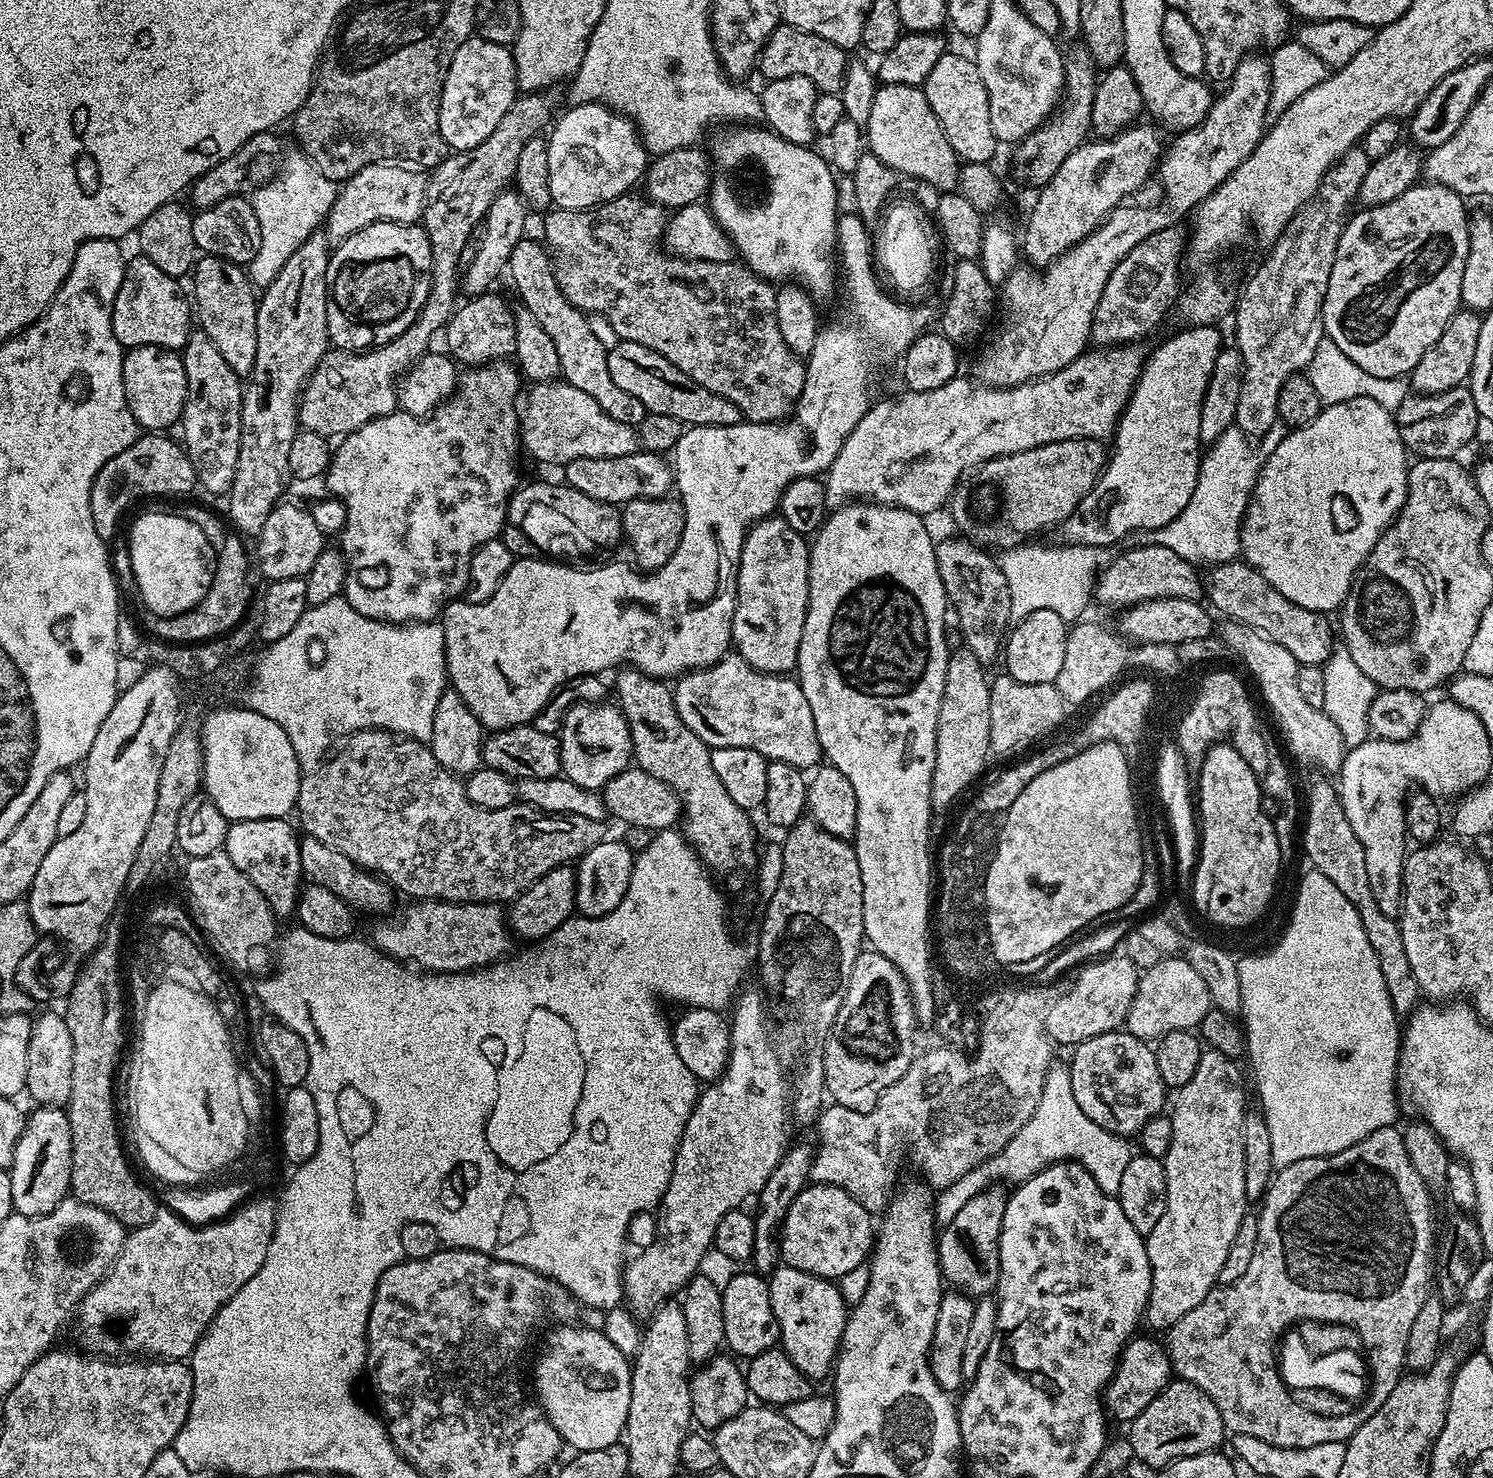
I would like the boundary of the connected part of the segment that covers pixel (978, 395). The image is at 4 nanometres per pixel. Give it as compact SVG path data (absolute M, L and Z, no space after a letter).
M1136 342L1123 346L1100 346L1085 351L1084 355L1070 362L1070 366L1054 374L1028 380L1013 388L990 388L972 378L957 378L946 382L946 386L938 386L938 390L904 390L901 396L877 399L862 422L854 426L850 438L846 438L842 450L838 450L838 458L834 458L828 467L826 487L829 505L839 506L857 498L867 498L873 504L929 514L949 503L957 480L965 472L996 456L1013 456L1022 450L1034 450L1034 446L1063 440L1107 441L1115 433L1116 424L1145 366L1146 352L1140 347Z

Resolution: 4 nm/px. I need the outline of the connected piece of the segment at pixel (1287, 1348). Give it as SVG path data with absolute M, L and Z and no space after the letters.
M1290 1330L1281 1339L1278 1348L1278 1367L1280 1376L1289 1389L1299 1392L1302 1389L1325 1391L1341 1399L1356 1400L1365 1395L1368 1385L1367 1363L1357 1350L1338 1348L1318 1357L1307 1348L1303 1338Z

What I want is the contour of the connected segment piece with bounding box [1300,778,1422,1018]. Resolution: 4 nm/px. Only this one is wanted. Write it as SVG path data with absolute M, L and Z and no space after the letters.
M1320 778L1324 780L1316 781L1308 790L1308 798L1304 804L1304 819L1302 822L1303 828L1300 832L1300 846L1304 848L1304 852L1307 858L1310 860L1311 864L1309 864L1315 871L1318 871L1326 876L1326 878L1330 879L1330 882L1334 883L1334 886L1337 886L1338 890L1342 891L1342 894L1346 896L1346 898L1350 899L1351 904L1354 906L1354 910L1358 910L1358 918L1362 918L1362 928L1366 930L1366 938L1370 941L1371 948L1374 949L1374 954L1378 958L1378 966L1382 970L1382 978L1386 978L1386 990L1390 993L1390 1002L1394 1006L1394 1010L1396 1011L1397 1017L1407 1018L1412 1015L1413 1012L1416 1011L1418 1005L1422 1000L1422 993L1420 987L1418 986L1418 978L1414 978L1414 970L1410 970L1410 962L1406 959L1406 945L1402 943L1402 930L1400 929L1400 925L1398 923L1397 917L1391 916L1390 914L1382 914L1382 909L1379 908L1378 902L1374 901L1374 890L1370 887L1369 878L1367 877L1367 867L1366 867L1366 856L1365 850L1362 849L1362 842L1359 842L1358 838L1354 834L1354 830L1350 827L1350 822L1346 819L1345 811L1342 810L1342 804L1340 802L1340 795L1337 787L1332 783L1332 785L1326 781L1329 779Z

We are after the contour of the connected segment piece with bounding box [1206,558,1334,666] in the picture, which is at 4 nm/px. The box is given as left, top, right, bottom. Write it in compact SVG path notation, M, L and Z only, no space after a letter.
M1243 559L1215 565L1209 572L1212 573L1206 576L1206 600L1217 613L1220 611L1228 616L1224 618L1250 626L1270 638L1270 642L1278 642L1278 646L1290 650L1300 664L1323 666L1330 658L1334 649L1334 628L1328 625L1329 617L1325 613L1306 610L1306 606L1298 606L1290 602L1290 598L1282 598L1282 594L1278 594L1278 590L1274 590L1274 586L1270 586L1270 582L1266 582L1266 578L1262 578L1262 574L1255 572Z

